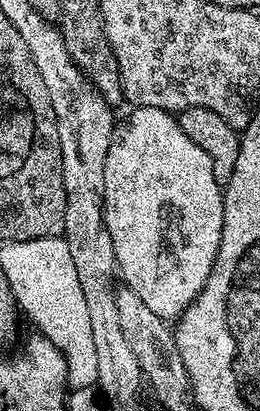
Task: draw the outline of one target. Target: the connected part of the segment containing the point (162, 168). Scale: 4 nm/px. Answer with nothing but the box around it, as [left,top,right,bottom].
[104,106,224,319]

